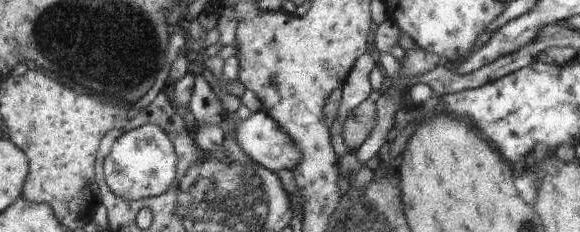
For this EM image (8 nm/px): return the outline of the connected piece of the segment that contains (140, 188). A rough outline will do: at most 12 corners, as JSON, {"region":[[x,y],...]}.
{"region":[[147,123],[103,161],[114,195],[156,197],[176,182],[173,142]]}

